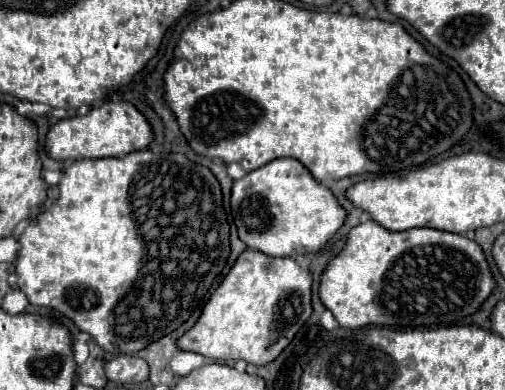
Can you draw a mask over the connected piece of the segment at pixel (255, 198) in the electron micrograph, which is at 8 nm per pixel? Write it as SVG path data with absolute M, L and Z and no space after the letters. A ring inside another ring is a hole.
M275 159L245 177L237 179L233 183L233 193L231 193L231 209L235 215L235 223L239 229L239 237L247 243L249 249L261 251L271 257L289 257L289 255L307 255L307 253L317 253L321 251L329 239L343 227L347 219L347 211L341 207L333 191L315 177L311 177L309 169L295 161L295 159Z

